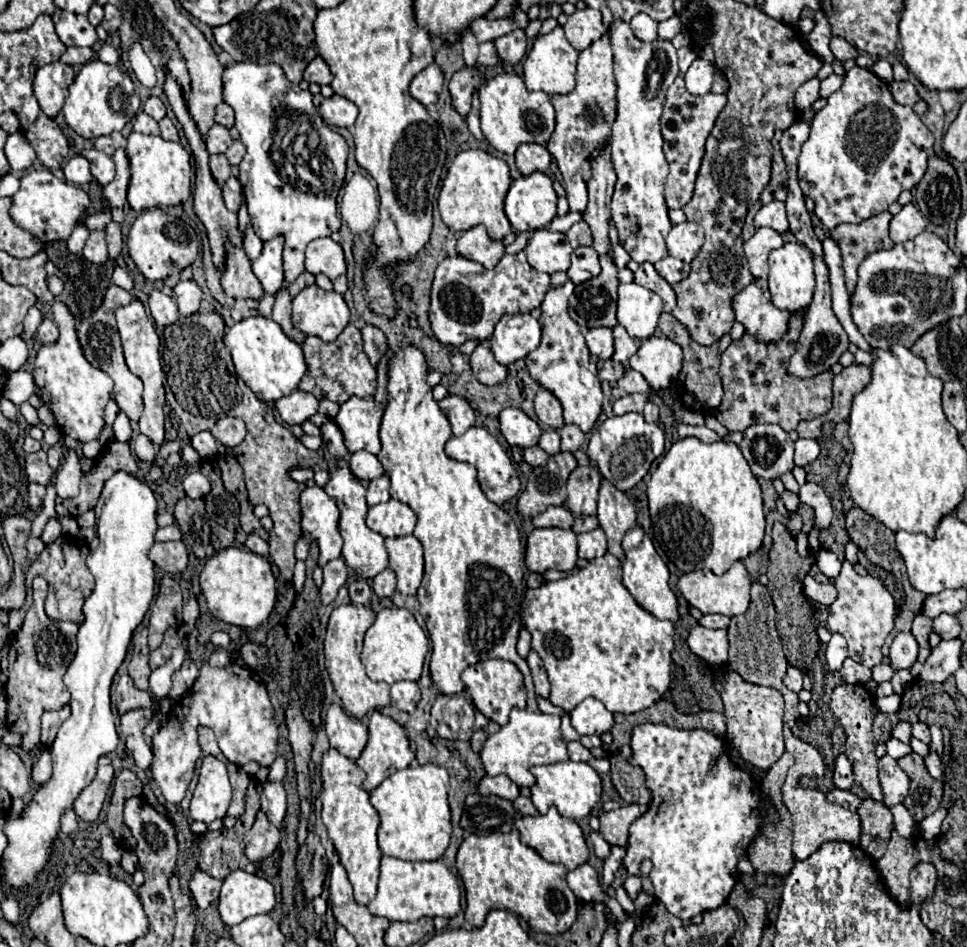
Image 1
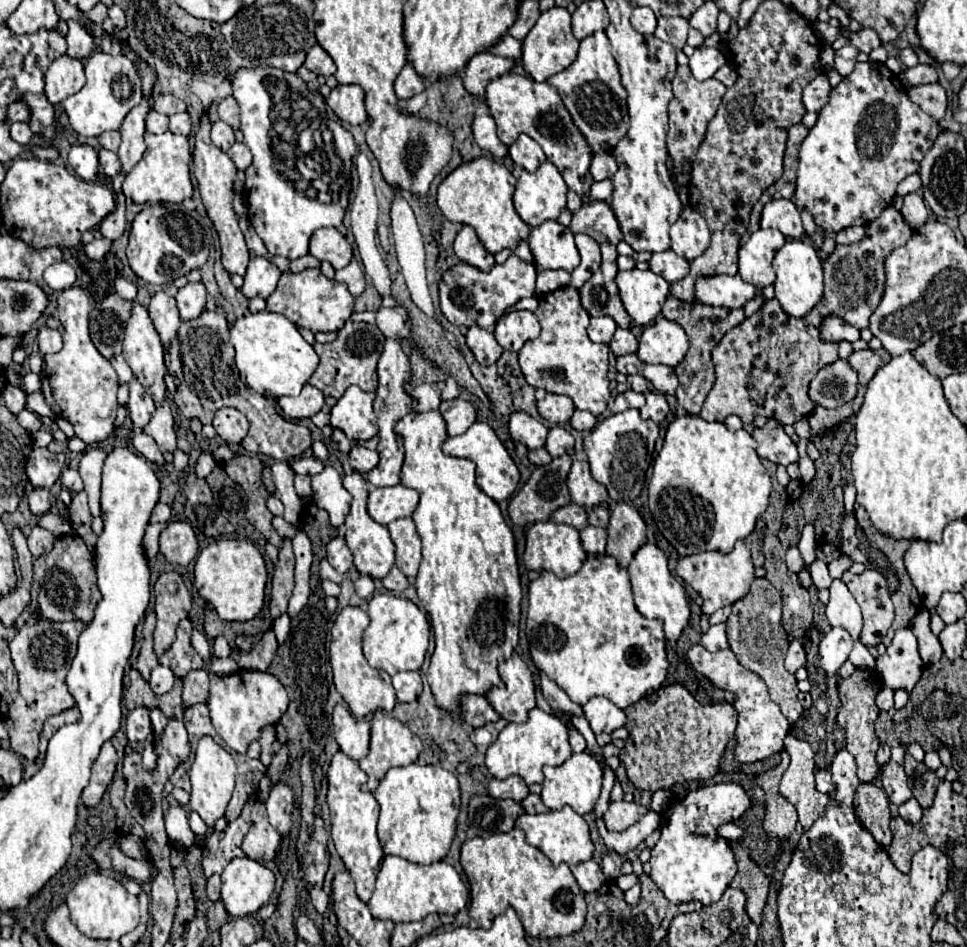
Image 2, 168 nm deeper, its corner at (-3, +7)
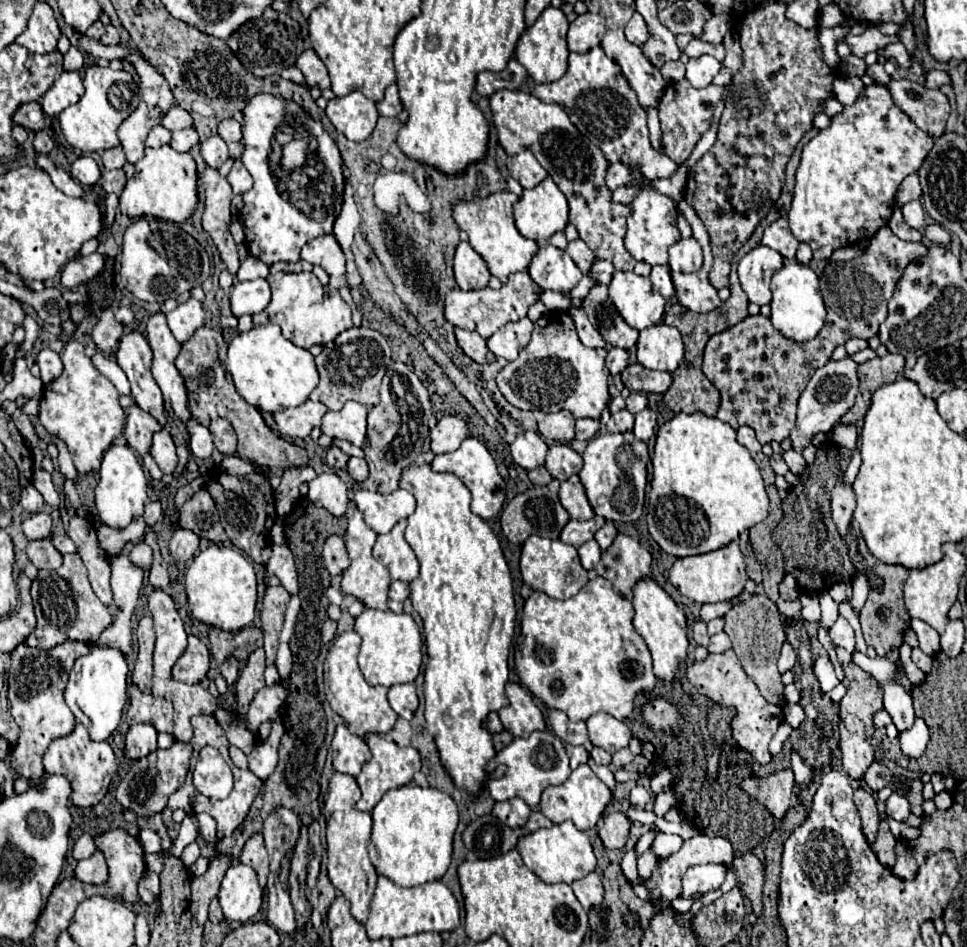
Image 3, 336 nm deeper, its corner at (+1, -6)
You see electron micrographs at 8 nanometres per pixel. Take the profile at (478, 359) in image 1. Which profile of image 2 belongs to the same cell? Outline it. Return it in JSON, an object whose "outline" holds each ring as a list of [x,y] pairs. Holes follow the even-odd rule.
{"outline":[[[471,326],[465,334],[467,338],[467,346],[471,348],[471,352],[475,354],[479,364],[495,364],[503,352],[503,348],[497,344],[493,332],[481,328],[481,326]]]}

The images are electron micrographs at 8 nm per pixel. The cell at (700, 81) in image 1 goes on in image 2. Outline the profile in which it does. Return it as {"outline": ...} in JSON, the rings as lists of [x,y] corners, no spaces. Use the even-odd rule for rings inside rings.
{"outline":[[[699,46],[695,54],[689,58],[689,68],[697,80],[711,78],[725,64],[725,54],[719,48]]]}

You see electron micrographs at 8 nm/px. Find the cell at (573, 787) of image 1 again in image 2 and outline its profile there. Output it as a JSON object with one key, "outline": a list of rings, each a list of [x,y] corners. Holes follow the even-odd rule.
{"outline":[[[581,752],[581,754],[573,754],[567,762],[563,762],[561,766],[545,766],[543,768],[545,774],[545,782],[543,782],[543,804],[551,810],[561,810],[563,806],[571,806],[577,814],[589,814],[593,812],[593,806],[601,794],[601,778],[603,778],[603,770],[599,766],[599,762],[589,754],[589,752]]]}

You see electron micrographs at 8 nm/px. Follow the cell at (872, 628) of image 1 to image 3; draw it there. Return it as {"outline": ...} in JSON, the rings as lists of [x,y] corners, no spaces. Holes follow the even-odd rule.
{"outline":[[[839,481],[833,489],[833,497],[831,497],[831,509],[833,509],[833,523],[839,531],[839,535],[843,537],[843,533],[847,533],[851,519],[853,519],[853,509],[855,509],[855,495],[851,491],[851,487],[843,485],[843,481]]]}

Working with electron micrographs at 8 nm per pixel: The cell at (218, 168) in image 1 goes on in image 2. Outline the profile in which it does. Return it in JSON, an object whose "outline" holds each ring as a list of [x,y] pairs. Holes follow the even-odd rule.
{"outline":[[[205,114],[205,118],[201,120],[201,126],[199,126],[199,132],[195,134],[193,174],[199,182],[199,192],[201,192],[201,200],[203,200],[203,206],[207,210],[207,216],[211,218],[211,222],[217,228],[217,234],[219,234],[221,252],[223,252],[223,266],[229,274],[241,274],[243,276],[245,268],[249,264],[249,250],[247,250],[243,234],[239,230],[237,216],[235,216],[233,204],[231,204],[233,202],[233,180],[235,180],[235,174],[237,174],[237,168],[225,152],[221,152],[219,148],[213,146],[211,138],[209,138],[209,130],[211,130],[211,122],[209,122],[209,116]]]}

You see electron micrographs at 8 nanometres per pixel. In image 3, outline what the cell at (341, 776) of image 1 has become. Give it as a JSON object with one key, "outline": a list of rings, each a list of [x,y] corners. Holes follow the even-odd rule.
{"outline":[[[333,773],[329,779],[329,793],[323,807],[327,819],[327,871],[331,883],[351,901],[351,913],[359,923],[367,921],[369,903],[373,897],[377,873],[367,855],[367,845],[371,839],[371,815],[355,809],[355,803],[361,799],[359,785],[355,777],[345,773]]]}

